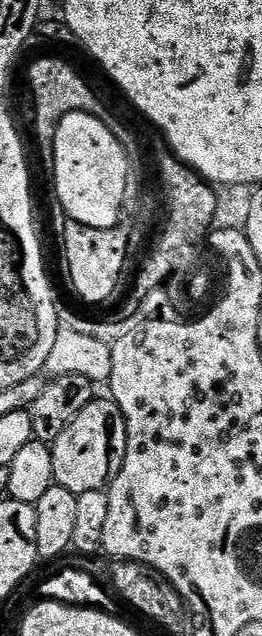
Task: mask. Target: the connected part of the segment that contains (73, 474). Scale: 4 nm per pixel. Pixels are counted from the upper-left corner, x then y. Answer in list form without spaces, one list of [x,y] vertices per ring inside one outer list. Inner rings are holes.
[[[97,397],[80,410],[70,421],[66,429],[51,444],[52,474],[55,482],[61,487],[68,487],[73,493],[92,491],[109,482],[124,464],[126,449],[128,448],[128,423],[124,420],[122,409],[111,397]]]

